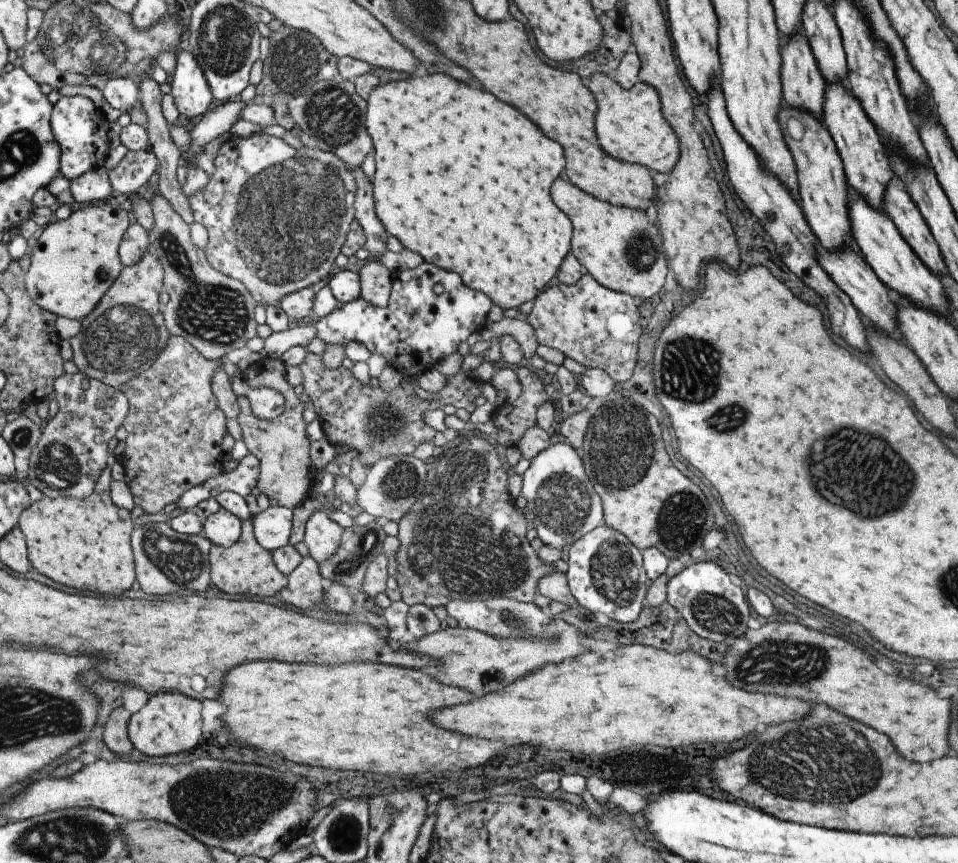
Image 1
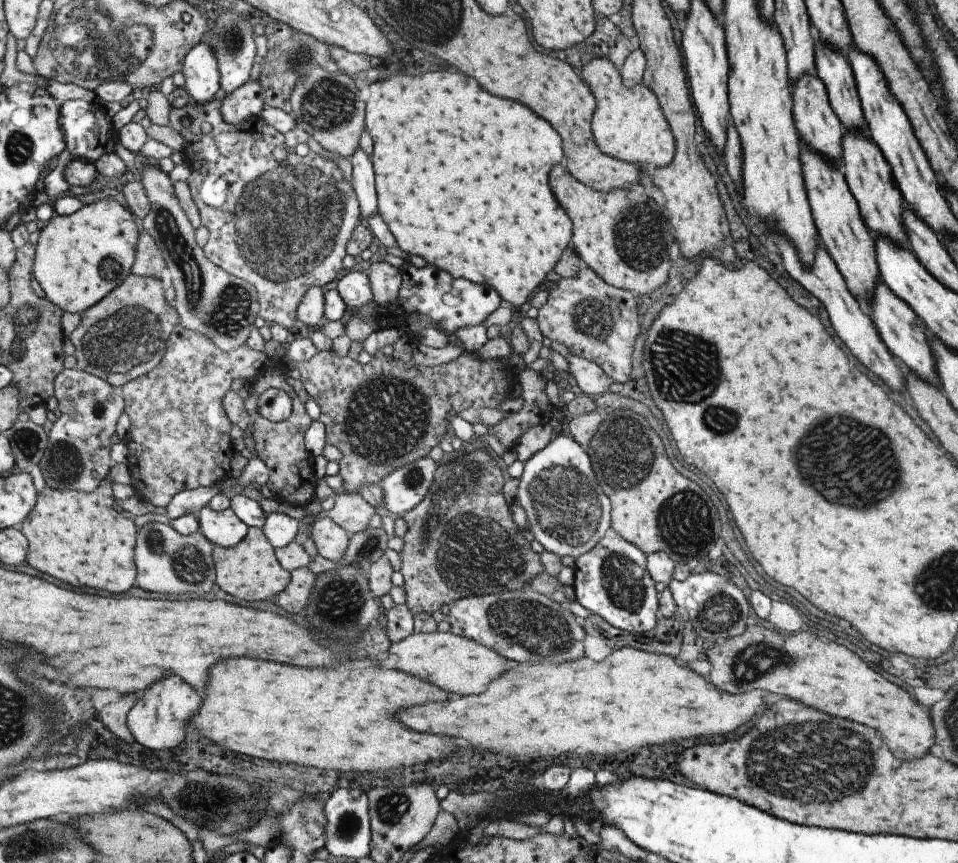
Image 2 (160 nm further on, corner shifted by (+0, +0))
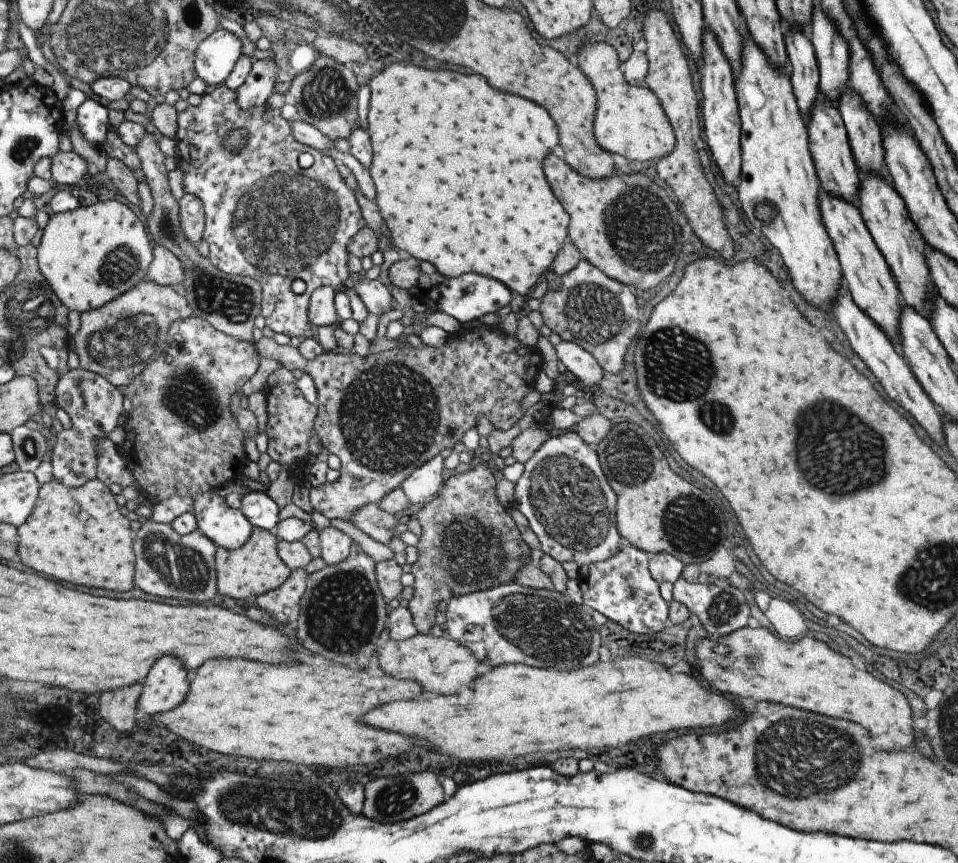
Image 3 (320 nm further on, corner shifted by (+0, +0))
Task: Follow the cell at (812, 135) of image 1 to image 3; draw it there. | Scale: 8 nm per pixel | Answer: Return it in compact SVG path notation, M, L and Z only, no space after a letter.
M825 190L817 192L817 204L821 216L821 224L831 240L835 256L839 262L839 272L853 303L887 336L896 347L899 342L897 332L897 314L901 308L900 293L897 284L873 243L867 228L863 225L858 208L845 202L839 196L831 196Z

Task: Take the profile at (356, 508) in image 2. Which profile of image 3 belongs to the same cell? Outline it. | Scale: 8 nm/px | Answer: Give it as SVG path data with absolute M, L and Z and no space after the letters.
M370 503L353 512L347 522L363 534L369 535L372 540L387 545L394 538L395 524L400 522L395 517L381 510L375 503Z

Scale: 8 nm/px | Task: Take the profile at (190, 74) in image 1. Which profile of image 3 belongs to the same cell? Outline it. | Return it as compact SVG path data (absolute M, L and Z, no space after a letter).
M219 26L196 49L193 60L196 77L210 90L224 83L241 54L240 49L241 42L237 36Z

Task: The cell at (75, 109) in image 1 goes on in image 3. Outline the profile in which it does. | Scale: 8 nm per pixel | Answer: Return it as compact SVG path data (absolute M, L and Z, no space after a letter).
M89 95L77 109L76 123L79 130L91 144L97 144L100 149L104 148L111 131L109 116L103 101L93 95Z

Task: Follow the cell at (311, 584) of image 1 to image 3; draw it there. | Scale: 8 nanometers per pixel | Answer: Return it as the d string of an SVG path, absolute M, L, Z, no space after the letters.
M297 568L290 572L288 580L281 586L255 597L253 603L277 624L294 622L298 616L300 600L306 590L307 576L304 568Z

